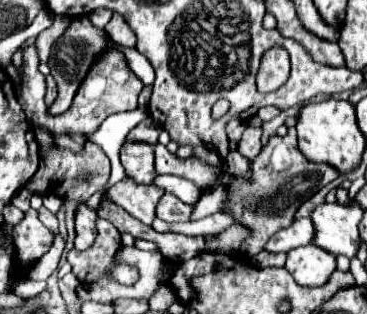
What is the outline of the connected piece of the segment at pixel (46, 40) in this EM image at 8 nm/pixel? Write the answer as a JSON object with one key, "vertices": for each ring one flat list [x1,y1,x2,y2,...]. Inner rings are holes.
{"vertices":[[60,16,60,18,54,18,54,24,52,24,50,28,46,28,44,32,38,34,38,38,36,38,36,52,38,52,40,62,48,62,50,46,52,46,54,40,66,30,66,26,68,26,68,18]]}

